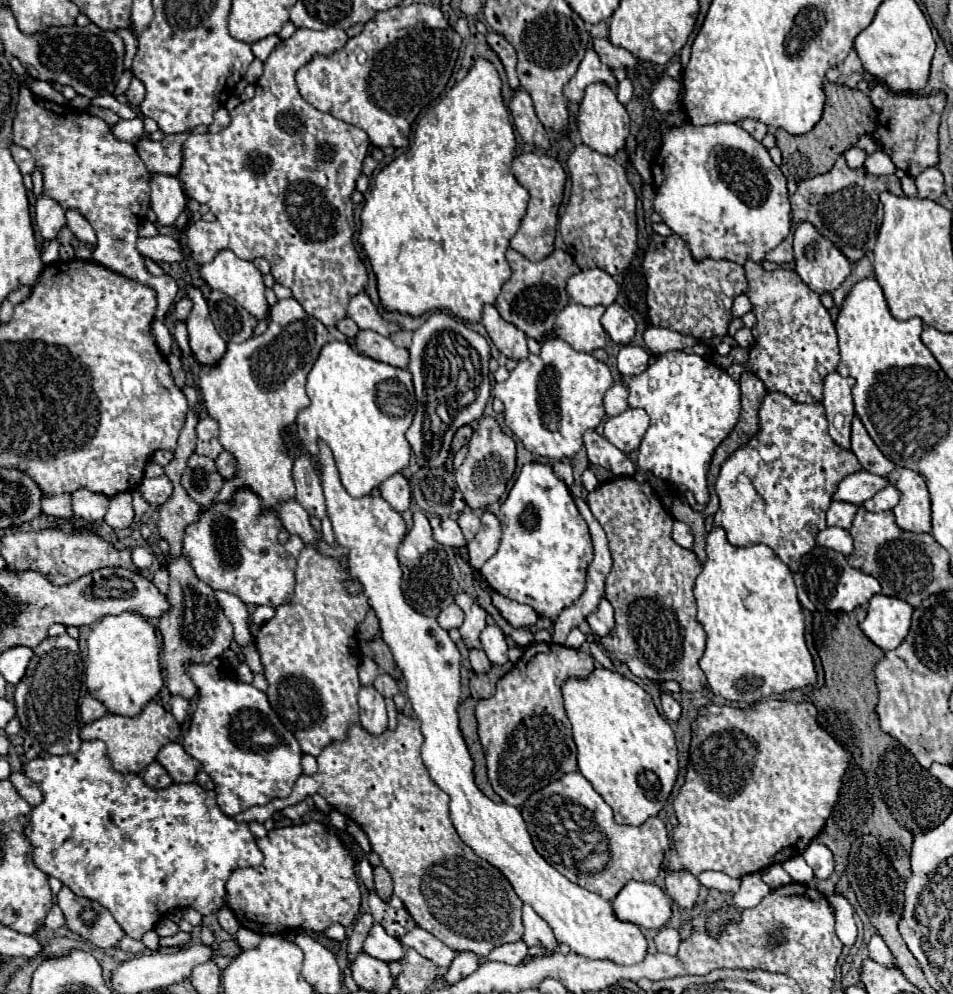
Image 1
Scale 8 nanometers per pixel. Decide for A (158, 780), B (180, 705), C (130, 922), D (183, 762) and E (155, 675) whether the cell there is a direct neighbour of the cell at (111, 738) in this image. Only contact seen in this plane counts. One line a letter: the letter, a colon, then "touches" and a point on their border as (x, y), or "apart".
A: touches (146, 767)
B: touches (173, 716)
C: touches (110, 759)
D: touches (165, 745)
E: touches (130, 717)

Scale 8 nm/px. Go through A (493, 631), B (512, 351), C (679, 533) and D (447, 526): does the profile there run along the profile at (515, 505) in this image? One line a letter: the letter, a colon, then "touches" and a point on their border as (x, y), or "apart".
A: apart
B: apart
C: apart
D: apart

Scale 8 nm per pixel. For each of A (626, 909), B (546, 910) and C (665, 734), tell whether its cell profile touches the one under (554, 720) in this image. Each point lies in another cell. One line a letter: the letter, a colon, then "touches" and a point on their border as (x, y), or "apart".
A: apart
B: touches (512, 805)
C: touches (567, 716)

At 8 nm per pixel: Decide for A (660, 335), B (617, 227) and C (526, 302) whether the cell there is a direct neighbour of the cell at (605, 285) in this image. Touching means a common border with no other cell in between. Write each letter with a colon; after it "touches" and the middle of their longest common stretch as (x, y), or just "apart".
A: apart
B: touches (601, 269)
C: touches (566, 285)

